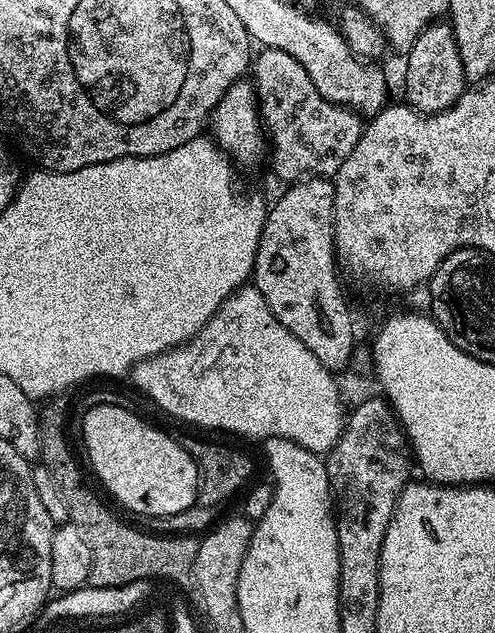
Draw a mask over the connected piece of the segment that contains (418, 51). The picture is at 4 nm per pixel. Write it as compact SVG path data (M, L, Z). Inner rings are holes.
M445 21L429 24L415 45L404 56L405 59L405 99L408 106L414 107L424 115L434 115L443 109L452 107L455 101L467 89L467 80L463 73L463 61L459 57L459 45L453 36L453 28Z

